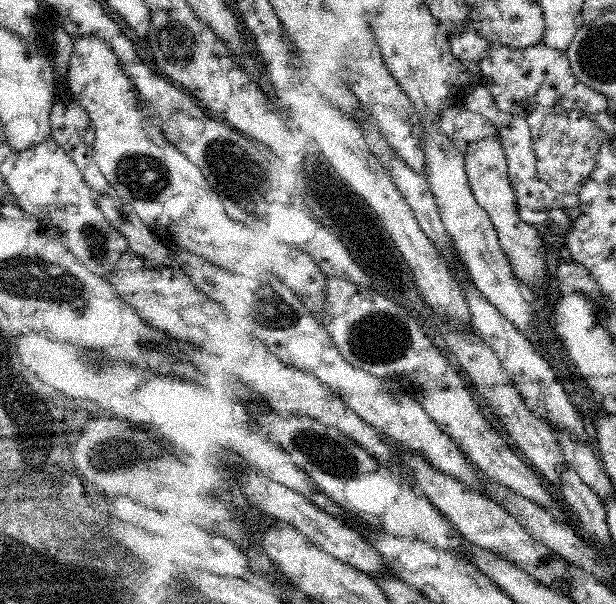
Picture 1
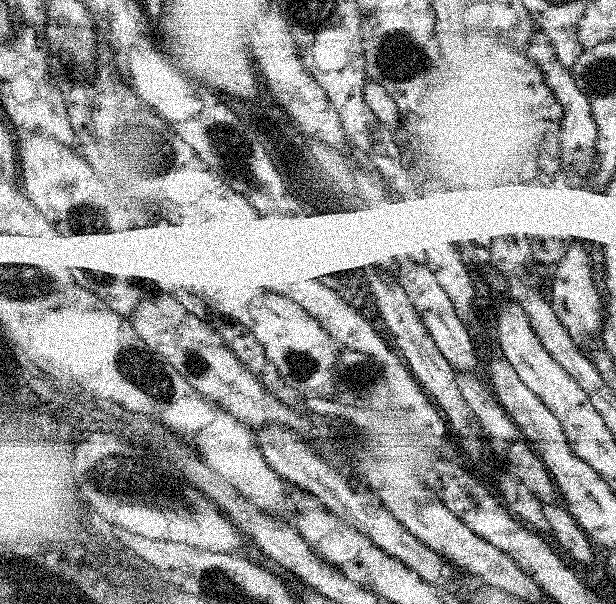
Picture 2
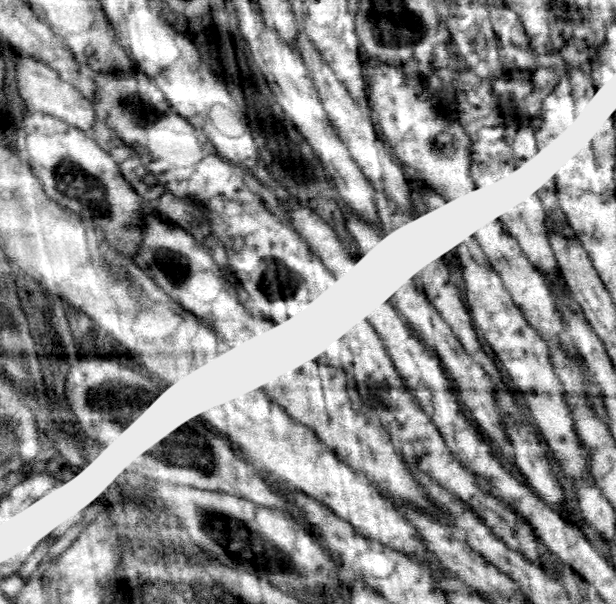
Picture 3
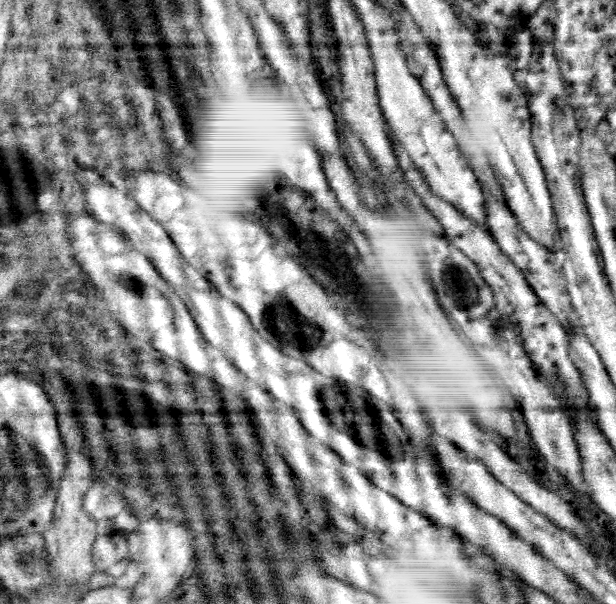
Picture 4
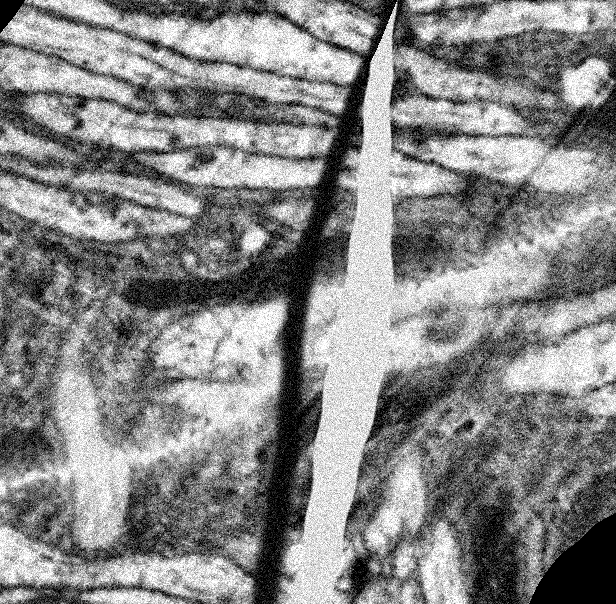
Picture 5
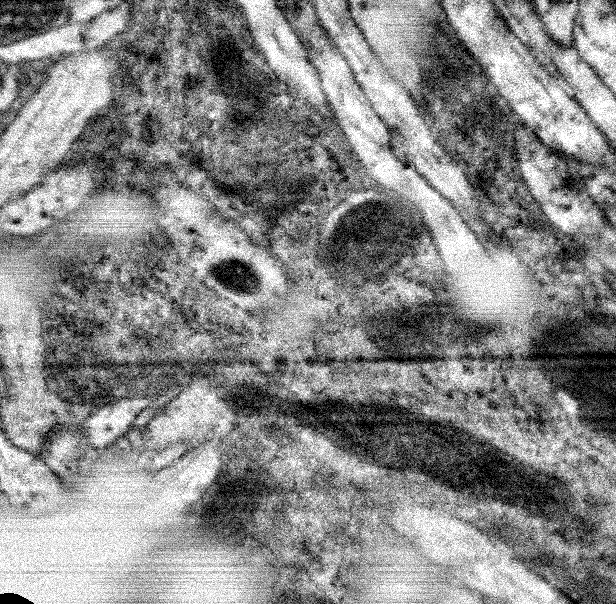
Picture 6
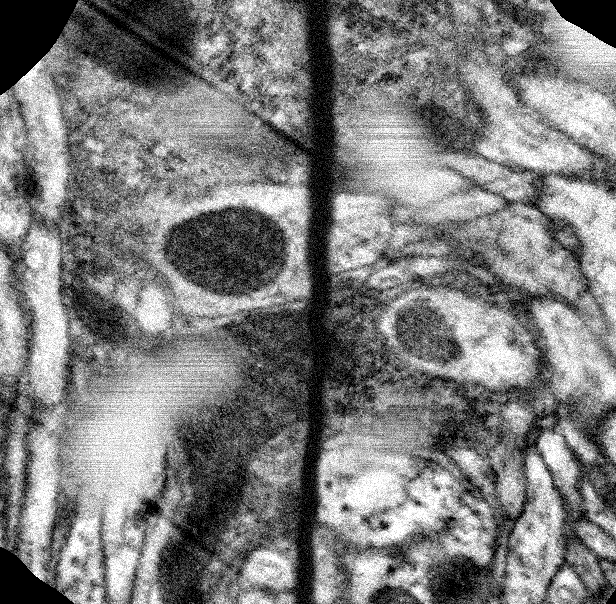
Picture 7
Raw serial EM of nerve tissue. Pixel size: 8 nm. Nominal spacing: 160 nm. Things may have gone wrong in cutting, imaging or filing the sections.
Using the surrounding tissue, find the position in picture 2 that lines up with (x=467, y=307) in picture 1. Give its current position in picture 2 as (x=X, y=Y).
(x=449, y=364)

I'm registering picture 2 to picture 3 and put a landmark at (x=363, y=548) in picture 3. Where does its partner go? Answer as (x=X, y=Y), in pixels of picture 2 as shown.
(x=374, y=598)

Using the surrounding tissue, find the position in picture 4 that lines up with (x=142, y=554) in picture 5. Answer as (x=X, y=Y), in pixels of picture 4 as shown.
(x=2, y=328)

